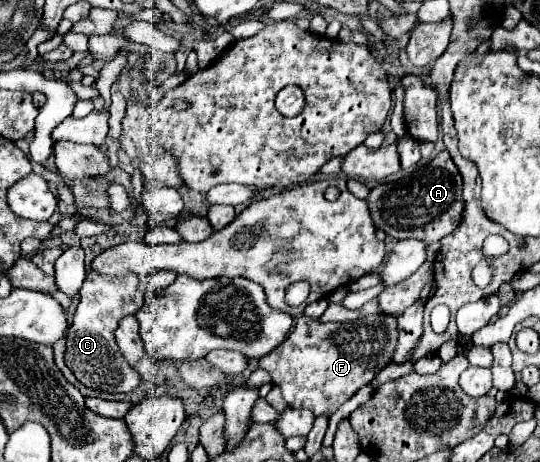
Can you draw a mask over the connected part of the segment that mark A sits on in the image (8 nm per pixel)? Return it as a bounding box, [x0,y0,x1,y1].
[366,151,462,245]

